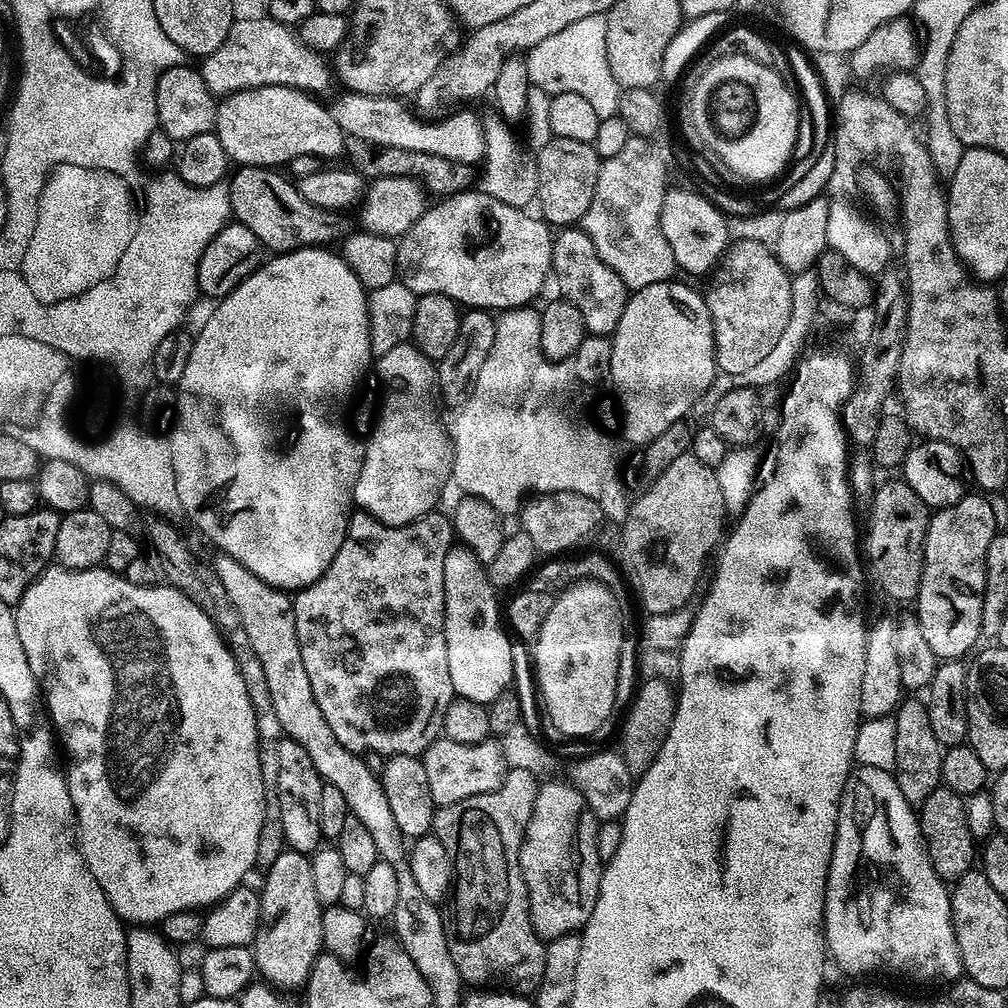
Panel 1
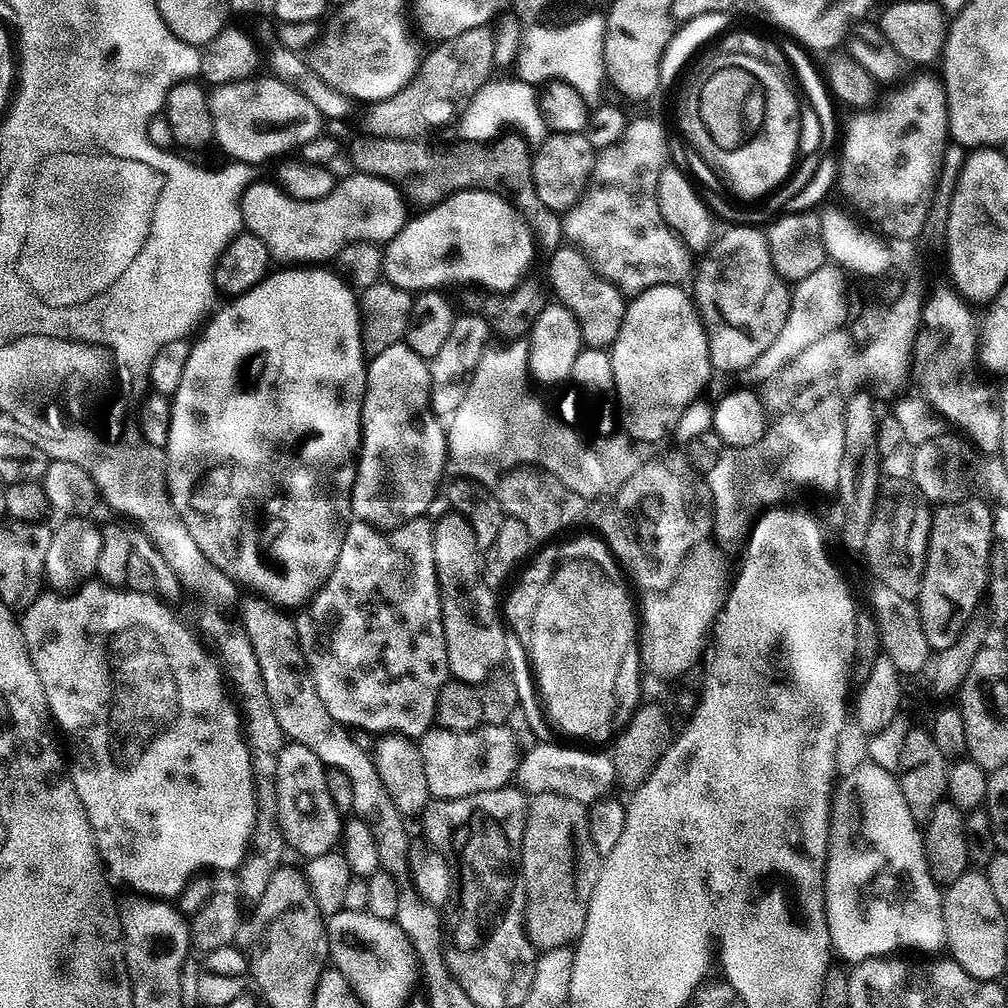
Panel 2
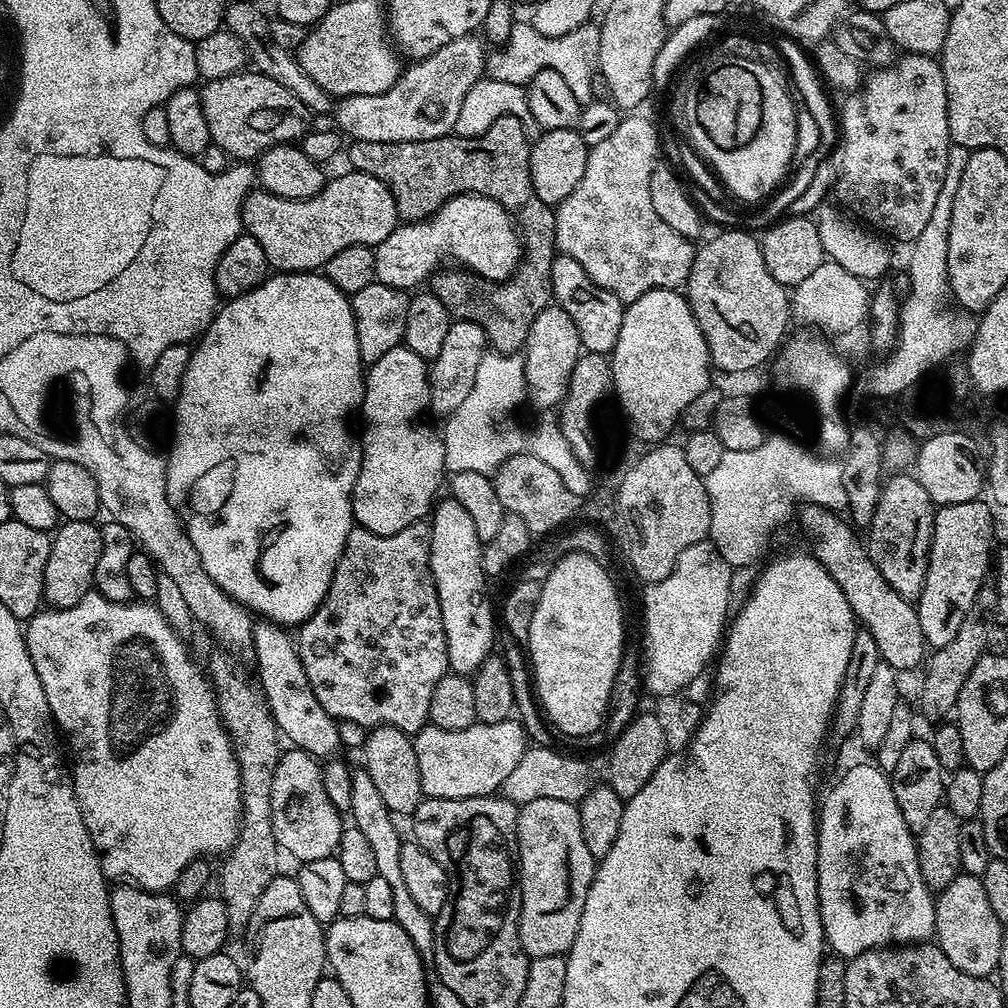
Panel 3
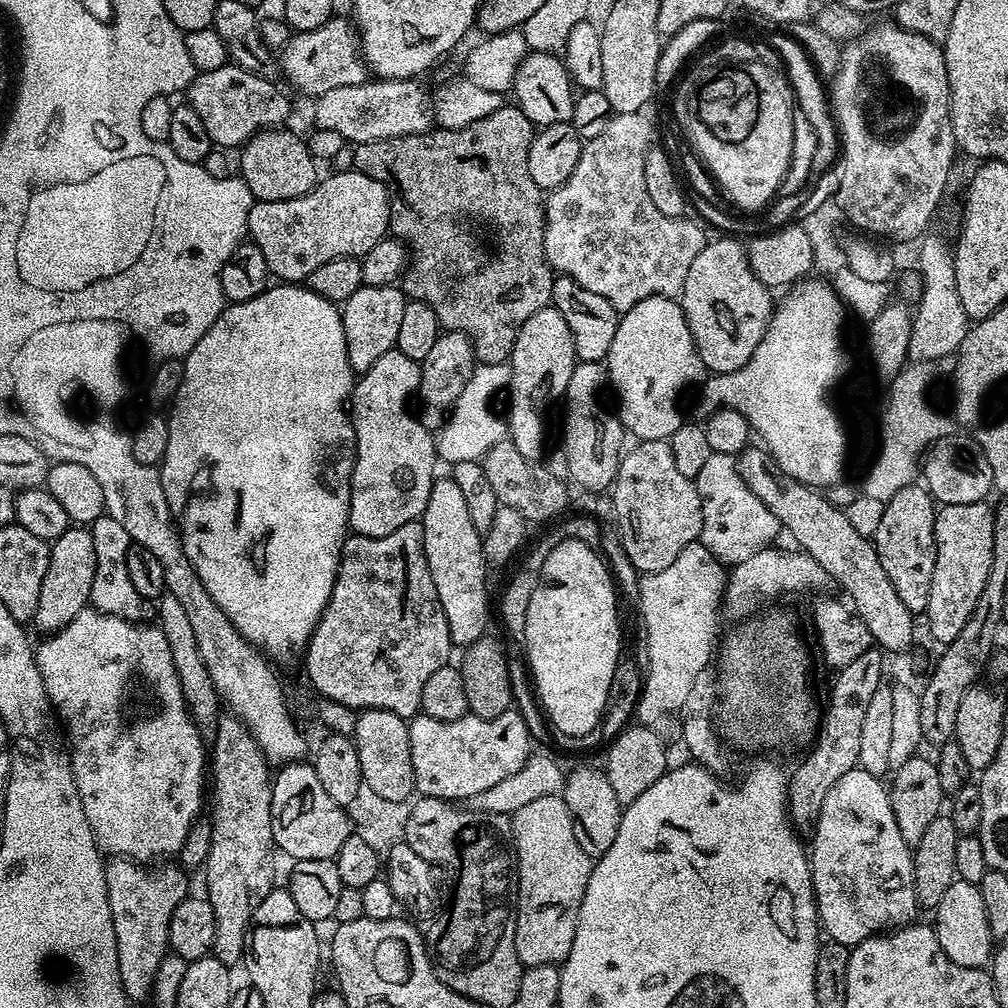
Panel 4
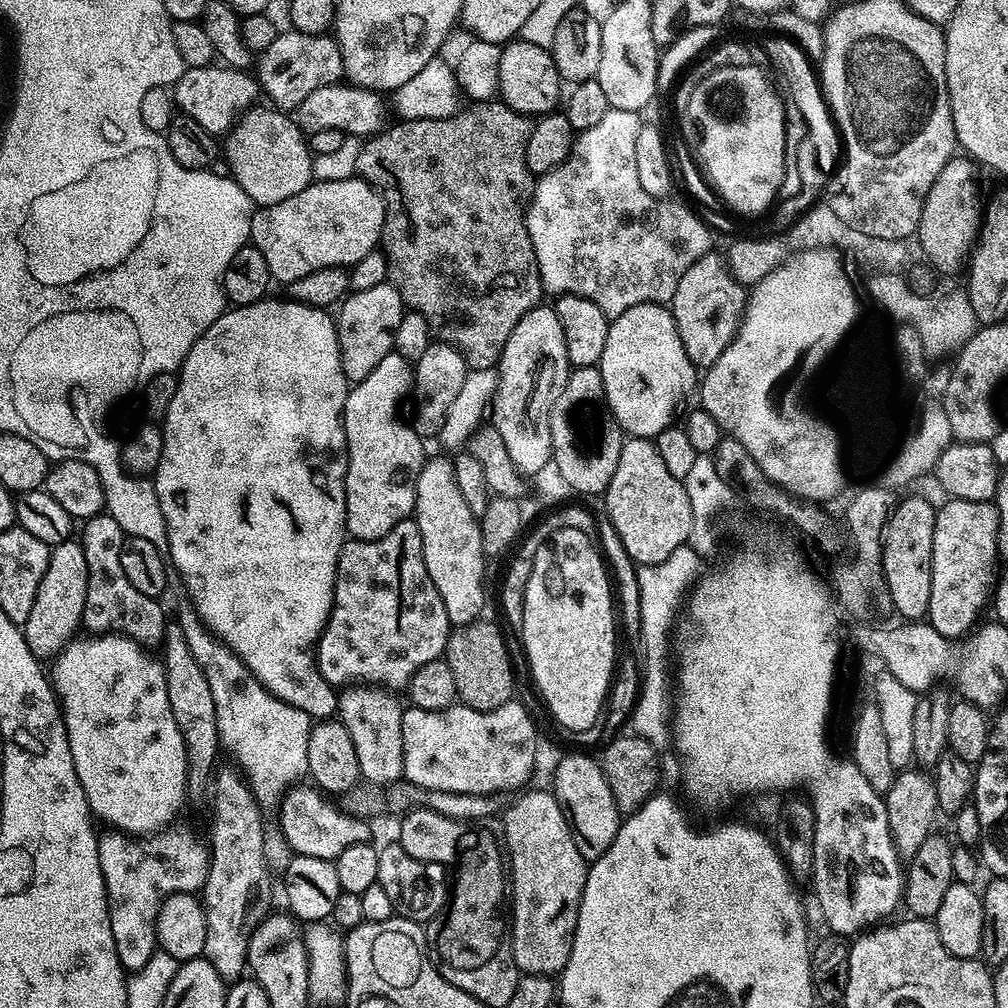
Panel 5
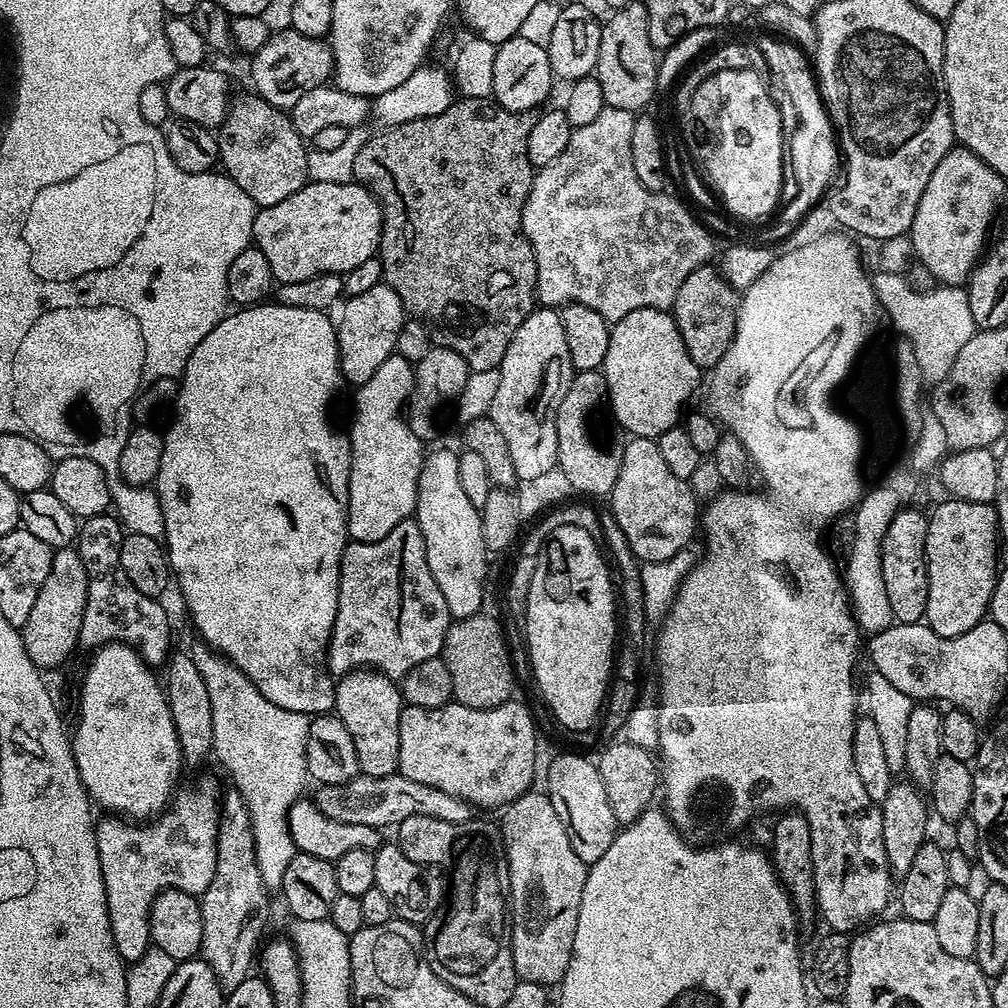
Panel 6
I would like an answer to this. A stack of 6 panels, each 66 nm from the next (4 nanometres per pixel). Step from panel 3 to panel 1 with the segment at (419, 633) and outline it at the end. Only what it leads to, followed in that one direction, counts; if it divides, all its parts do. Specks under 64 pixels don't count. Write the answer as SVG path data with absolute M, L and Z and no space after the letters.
M356 510L348 518L348 533L334 554L334 562L310 585L295 593L292 609L294 610L294 626L298 630L298 642L302 650L302 666L306 666L306 675L310 677L310 690L314 690L314 702L322 709L322 715L334 730L334 738L346 746L346 750L357 754L364 751L377 752L380 758L389 756L420 756L435 740L441 739L446 718L446 706L454 698L450 682L450 658L446 658L446 634L444 633L444 583L442 582L442 566L446 562L446 554L454 547L454 529L451 519L440 510L427 512L414 522L391 528L388 524L378 522L366 511Z

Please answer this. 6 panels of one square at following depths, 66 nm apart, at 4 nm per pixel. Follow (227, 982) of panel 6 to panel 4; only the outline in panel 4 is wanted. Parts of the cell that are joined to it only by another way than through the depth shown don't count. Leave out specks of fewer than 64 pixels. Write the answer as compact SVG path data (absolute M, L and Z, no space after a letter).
M224 714L216 721L216 737L210 740L210 788L216 794L216 810L210 814L212 841L209 854L203 861L204 884L208 887L206 899L214 910L214 942L211 955L229 966L239 965L244 958L244 944L248 940L248 928L252 924L254 910L270 894L276 880L276 864L272 861L274 845L272 842L272 781L273 773L267 758L262 754L258 742L250 730L238 717Z

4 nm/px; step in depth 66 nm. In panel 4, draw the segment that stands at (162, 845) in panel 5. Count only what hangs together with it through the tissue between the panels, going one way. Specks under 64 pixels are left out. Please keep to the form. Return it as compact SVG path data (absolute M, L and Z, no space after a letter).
M112 858L104 865L104 873L106 874L106 894L110 898L110 914L114 918L114 938L118 942L118 974L122 974L122 986L124 992L127 994L129 1001L136 1002L136 1000L148 1000L153 995L153 984L155 982L156 975L158 974L158 968L162 965L162 960L169 952L168 935L170 934L170 918L174 914L174 910L183 900L187 900L190 895L190 889L188 889L188 880L185 869L177 866L175 863L168 862L165 868L152 868L156 866L145 866L143 863L126 860L123 858Z

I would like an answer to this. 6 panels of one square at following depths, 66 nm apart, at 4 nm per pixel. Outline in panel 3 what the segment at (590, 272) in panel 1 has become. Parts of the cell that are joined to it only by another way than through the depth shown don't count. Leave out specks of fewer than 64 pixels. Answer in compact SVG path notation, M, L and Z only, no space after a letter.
M560 254L553 260L552 300L559 308L566 310L566 314L570 314L570 322L574 322L578 330L580 346L584 352L610 354L616 349L618 334L622 330L625 301L595 284L590 274L586 274L586 270L582 270L582 266L574 262L574 258Z

